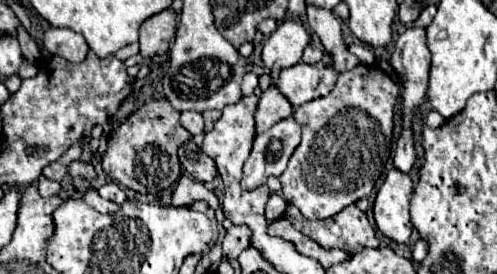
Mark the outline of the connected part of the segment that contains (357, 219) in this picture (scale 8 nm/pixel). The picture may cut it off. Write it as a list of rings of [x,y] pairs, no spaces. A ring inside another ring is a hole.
[[[288,204],[286,218],[322,248],[340,248],[350,256],[362,248],[378,248],[374,228],[370,226],[366,214],[356,208],[356,204],[346,206],[340,214],[326,220],[306,220],[298,208]]]

